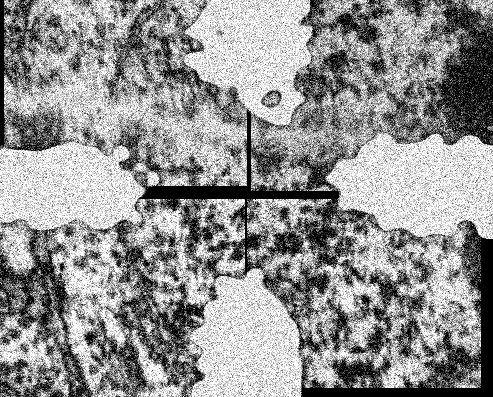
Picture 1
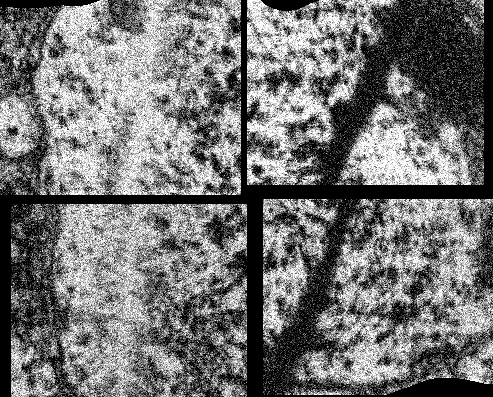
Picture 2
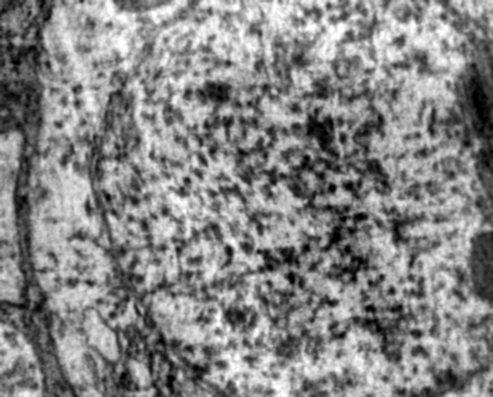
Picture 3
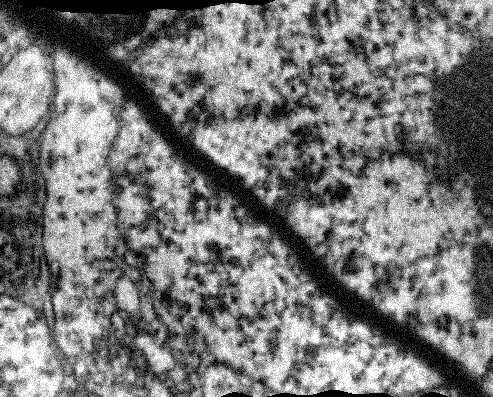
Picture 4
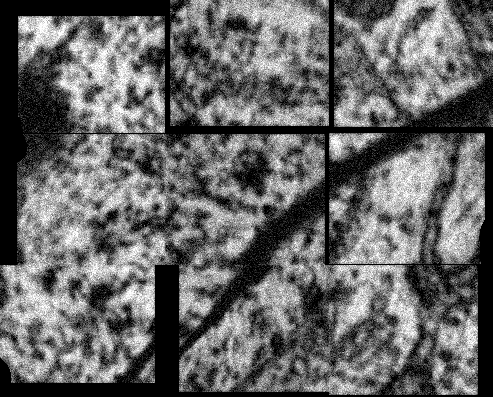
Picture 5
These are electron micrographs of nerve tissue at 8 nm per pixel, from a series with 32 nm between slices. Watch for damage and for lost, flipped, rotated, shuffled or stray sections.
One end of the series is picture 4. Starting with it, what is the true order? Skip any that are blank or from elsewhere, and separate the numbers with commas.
4, 2, 1, 5, 3

